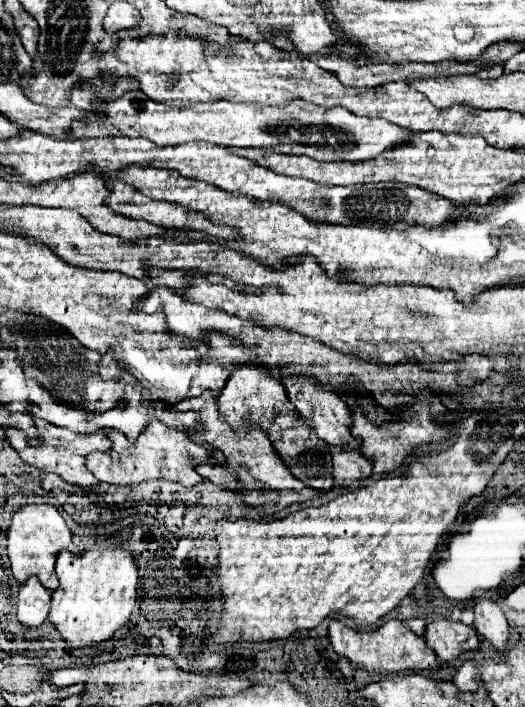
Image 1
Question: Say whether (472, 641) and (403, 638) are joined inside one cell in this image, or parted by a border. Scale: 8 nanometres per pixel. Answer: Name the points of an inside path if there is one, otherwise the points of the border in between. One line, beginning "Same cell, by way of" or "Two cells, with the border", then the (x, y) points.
Two cells, with the border (424, 637), (425, 641), (427, 642), (427, 645), (431, 649), (433, 649), (433, 651), (435, 651), (438, 660), (440, 660), (441, 663)

